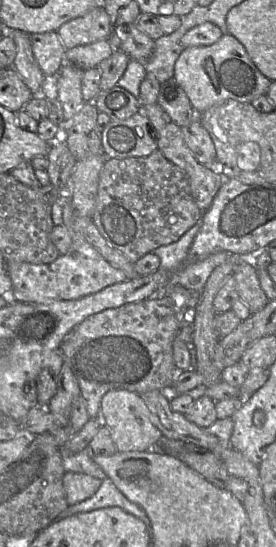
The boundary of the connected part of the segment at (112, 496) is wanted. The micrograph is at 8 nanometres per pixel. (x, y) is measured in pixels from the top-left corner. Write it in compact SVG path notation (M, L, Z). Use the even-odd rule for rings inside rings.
M108 477L102 480L100 487L93 496L76 505L68 506L60 515L60 518L107 507L122 508L126 512L141 519L150 528L150 521L145 511L137 504L131 502Z

